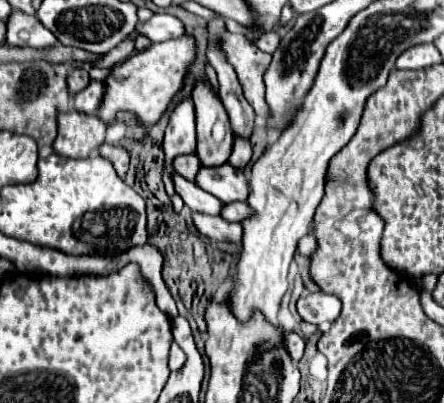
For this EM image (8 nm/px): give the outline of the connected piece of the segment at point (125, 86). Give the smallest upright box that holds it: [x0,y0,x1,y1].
[98,35,196,125]

